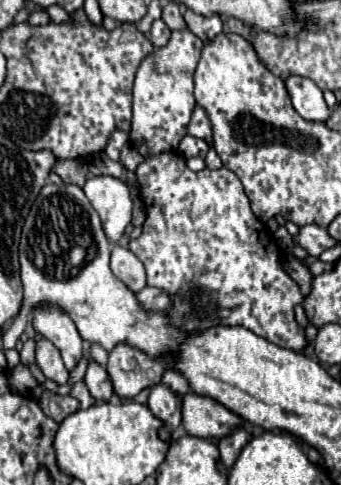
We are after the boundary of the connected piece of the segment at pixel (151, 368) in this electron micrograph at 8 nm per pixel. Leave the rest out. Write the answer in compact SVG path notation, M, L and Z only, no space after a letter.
M119 344L109 352L107 372L111 376L115 394L131 400L143 388L153 388L161 384L163 372L175 370L177 364L175 352L165 352L159 358L149 358L139 348L129 344Z

